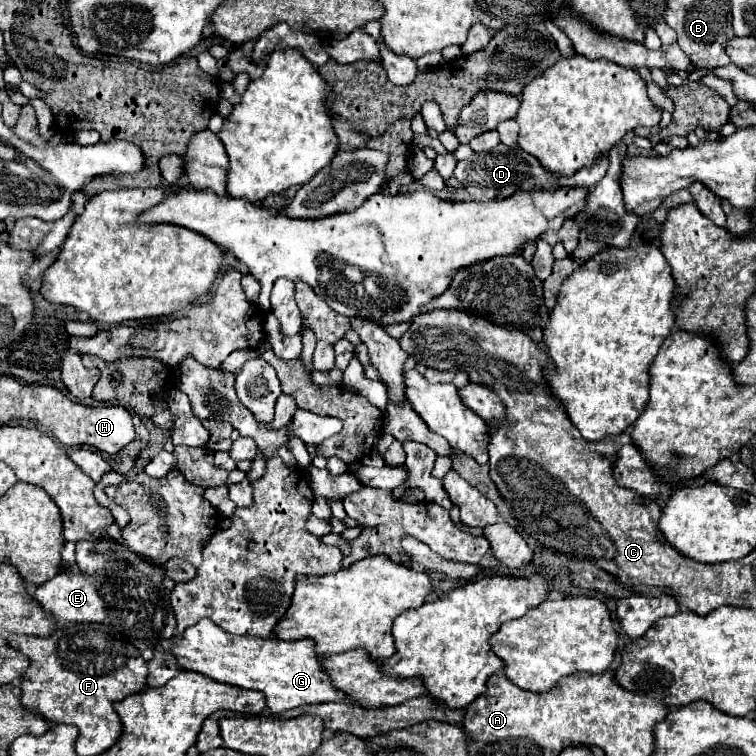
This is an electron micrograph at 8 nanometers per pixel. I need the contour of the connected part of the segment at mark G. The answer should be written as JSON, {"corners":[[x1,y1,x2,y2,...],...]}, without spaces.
{"corners":[[200,619,184,631,182,639,172,637,156,647,172,651,182,669,200,671,202,675,222,683,262,691,266,695,268,709,276,715,310,703,348,703,348,695,332,683,330,675,322,667,322,659,316,653,316,643,312,639,282,641,274,637,260,639,250,635,232,635,212,623,212,619]]}

